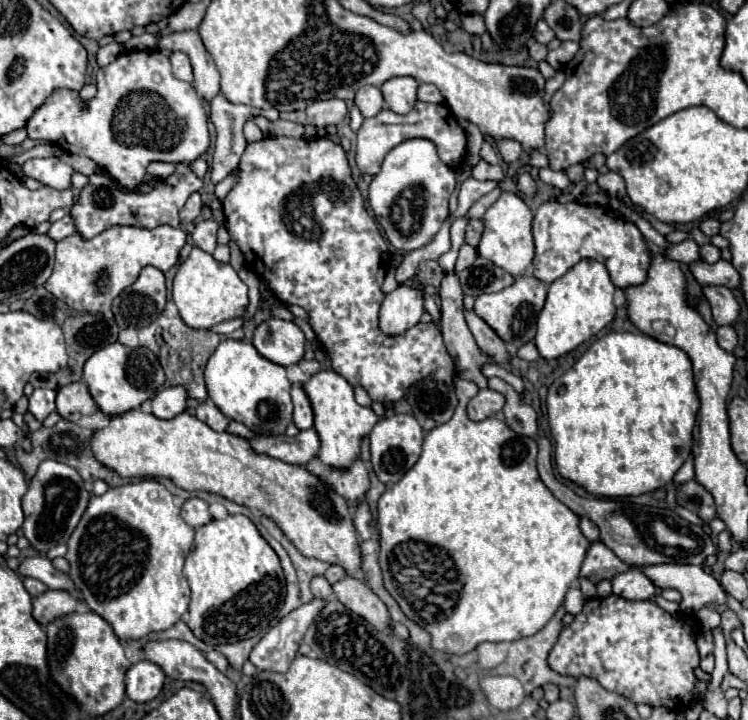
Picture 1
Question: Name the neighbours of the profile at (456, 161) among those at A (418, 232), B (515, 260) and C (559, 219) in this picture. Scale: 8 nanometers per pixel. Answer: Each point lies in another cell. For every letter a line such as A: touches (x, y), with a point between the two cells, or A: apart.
A: touches (413, 138)
B: apart
C: apart

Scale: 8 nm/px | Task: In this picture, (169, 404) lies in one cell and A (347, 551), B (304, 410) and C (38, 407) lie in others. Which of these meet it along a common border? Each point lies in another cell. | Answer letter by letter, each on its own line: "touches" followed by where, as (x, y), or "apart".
A: touches (167, 418)
B: apart
C: apart

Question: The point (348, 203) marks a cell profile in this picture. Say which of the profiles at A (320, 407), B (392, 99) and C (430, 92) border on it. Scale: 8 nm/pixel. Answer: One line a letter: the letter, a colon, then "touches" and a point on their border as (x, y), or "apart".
A: touches (341, 376)
B: apart
C: apart

